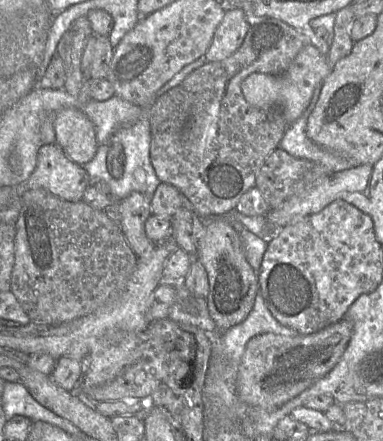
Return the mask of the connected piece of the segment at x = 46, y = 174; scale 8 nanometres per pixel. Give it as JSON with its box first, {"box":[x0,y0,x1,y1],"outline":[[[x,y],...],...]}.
{"box":[22,144,90,202],"outline":[[[46,144],[39,148],[37,166],[22,190],[42,188],[63,200],[78,202],[89,186],[90,178],[82,165],[73,162],[57,144]]]}

